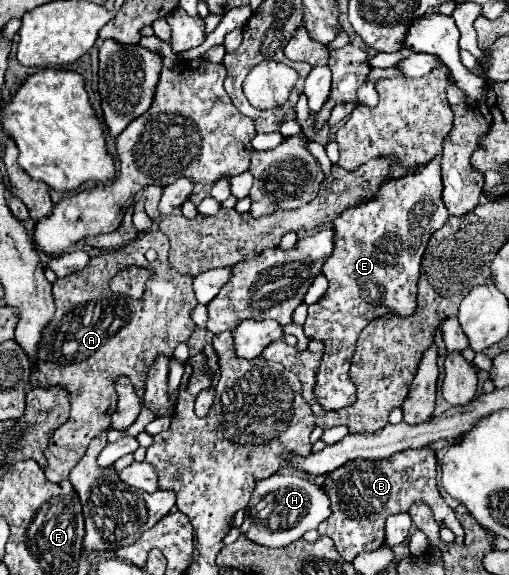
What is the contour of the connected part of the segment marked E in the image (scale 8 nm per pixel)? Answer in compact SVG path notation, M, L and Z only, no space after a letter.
M432 159L416 173L410 173L392 183L384 183L380 187L380 193L372 201L366 201L356 209L344 211L340 217L334 219L336 249L322 267L322 273L328 279L328 291L320 301L308 307L308 319L304 323L304 333L308 335L308 339L316 339L324 343L324 355L316 371L316 383L314 383L314 395L322 409L338 411L356 401L356 387L348 377L348 367L360 331L372 319L390 313L400 317L410 317L416 311L416 283L420 277L420 259L424 255L430 235L436 229L440 229L448 221L448 217L450 213L442 203L440 161Z

